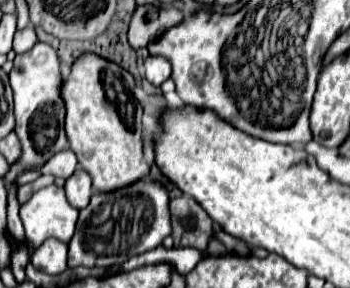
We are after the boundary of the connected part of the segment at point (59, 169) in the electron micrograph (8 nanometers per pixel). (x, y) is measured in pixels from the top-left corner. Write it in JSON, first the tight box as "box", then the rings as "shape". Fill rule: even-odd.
{"box":[32,149,77,179],"shape":[[[65,149],[50,158],[43,166],[34,168],[32,171],[38,171],[41,174],[49,174],[54,177],[67,179],[71,173],[77,169],[77,159],[71,149]]]}

